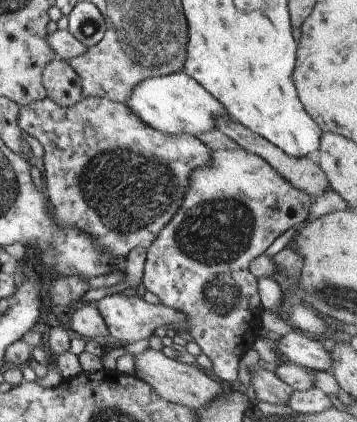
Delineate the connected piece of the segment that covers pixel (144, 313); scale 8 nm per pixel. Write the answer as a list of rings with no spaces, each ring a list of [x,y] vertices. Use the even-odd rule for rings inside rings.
[[[114,293],[97,300],[95,305],[106,323],[108,338],[116,340],[118,345],[136,342],[142,338],[148,339],[156,328],[166,328],[170,324],[179,324],[180,328],[187,328],[187,316],[183,315],[183,312],[176,311],[160,302],[147,303],[139,294],[124,296],[124,294]]]

